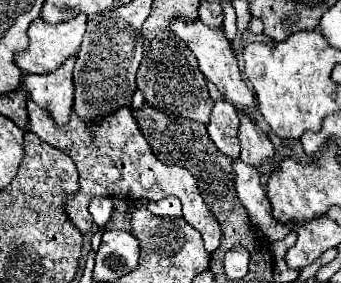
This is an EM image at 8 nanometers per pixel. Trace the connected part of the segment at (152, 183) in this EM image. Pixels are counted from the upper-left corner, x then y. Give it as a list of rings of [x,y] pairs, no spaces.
[[[28,98],[28,116],[30,116],[28,130],[34,132],[44,142],[48,142],[50,146],[68,154],[78,168],[80,190],[66,198],[64,212],[82,234],[88,234],[92,226],[88,202],[94,196],[120,198],[126,202],[142,198],[156,202],[164,196],[176,196],[182,203],[183,218],[200,232],[205,249],[212,254],[220,246],[222,228],[218,226],[216,218],[212,218],[212,210],[206,206],[204,198],[200,196],[200,190],[196,190],[196,178],[192,178],[188,170],[182,170],[176,164],[164,164],[154,156],[146,138],[140,134],[140,128],[136,126],[136,120],[128,110],[128,106],[122,106],[116,112],[108,114],[104,122],[86,122],[82,118],[76,118],[76,114],[72,112],[68,124],[58,126],[56,122],[52,122],[46,110],[40,110],[40,106],[36,106],[36,102]]]

